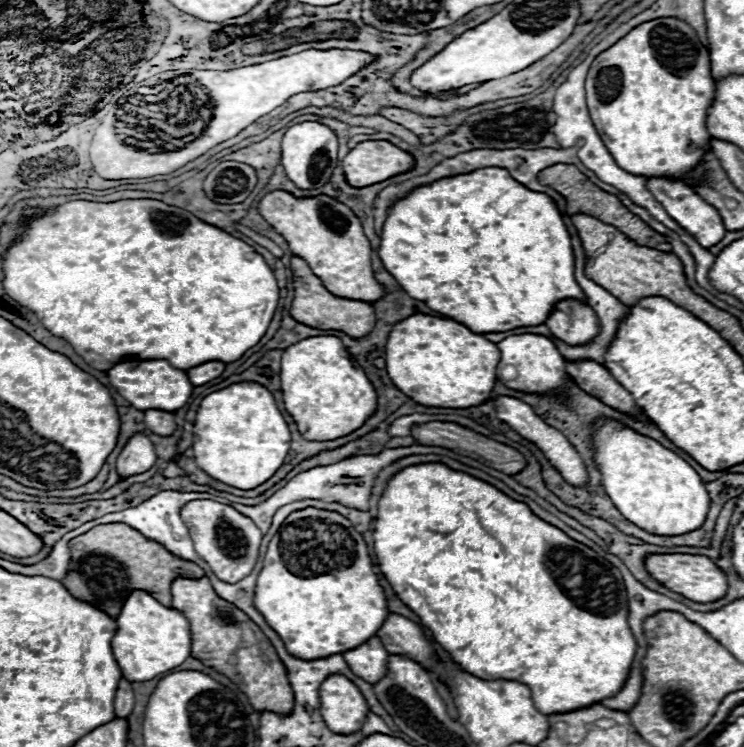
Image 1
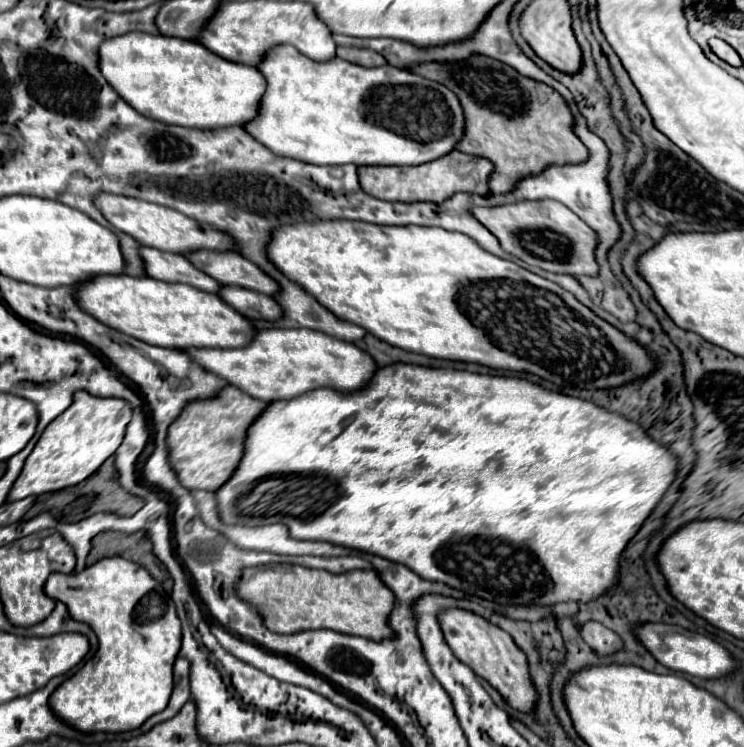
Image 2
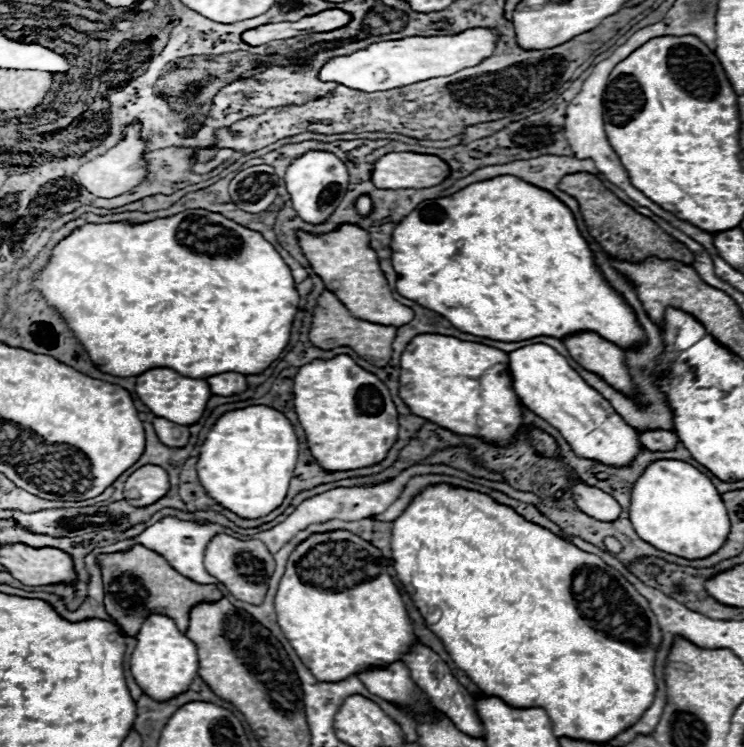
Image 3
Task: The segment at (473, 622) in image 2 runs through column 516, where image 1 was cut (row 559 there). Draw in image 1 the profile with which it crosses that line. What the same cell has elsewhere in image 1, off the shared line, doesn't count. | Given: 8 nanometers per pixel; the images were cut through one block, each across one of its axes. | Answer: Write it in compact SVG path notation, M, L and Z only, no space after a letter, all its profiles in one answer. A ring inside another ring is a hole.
M650 554L646 558L646 570L662 582L672 592L678 592L694 602L714 602L720 600L728 590L728 576L720 570L710 558L706 556L692 556L692 554Z

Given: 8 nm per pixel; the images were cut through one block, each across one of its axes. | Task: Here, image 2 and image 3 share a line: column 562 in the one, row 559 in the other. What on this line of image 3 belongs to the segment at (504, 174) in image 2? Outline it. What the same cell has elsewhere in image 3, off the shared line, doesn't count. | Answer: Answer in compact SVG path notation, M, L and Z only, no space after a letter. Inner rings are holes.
M136 544L128 552L98 556L102 566L102 580L106 590L106 612L120 624L128 636L136 636L144 620L152 614L164 614L172 618L182 634L188 630L190 610L200 602L218 602L222 592L214 584L196 584L178 574L160 554Z

